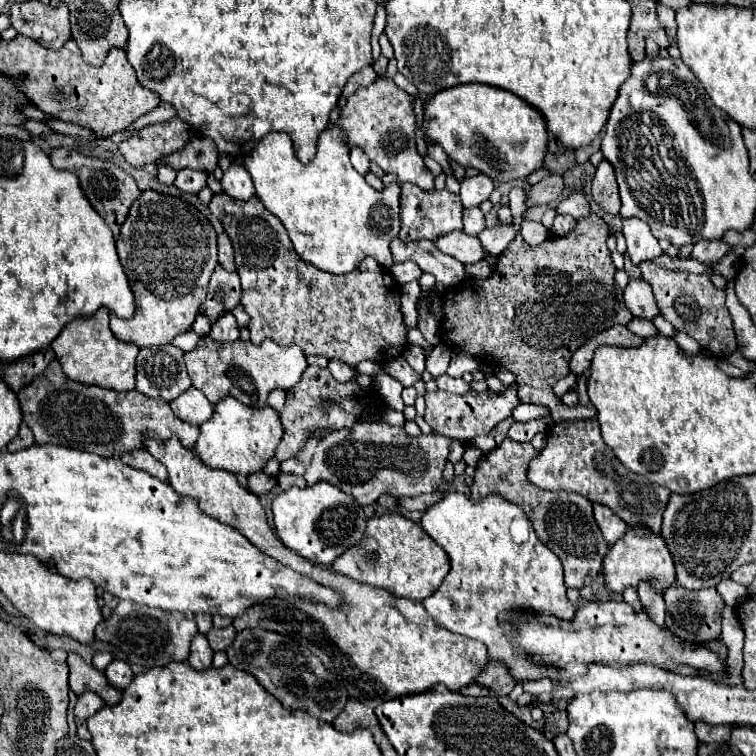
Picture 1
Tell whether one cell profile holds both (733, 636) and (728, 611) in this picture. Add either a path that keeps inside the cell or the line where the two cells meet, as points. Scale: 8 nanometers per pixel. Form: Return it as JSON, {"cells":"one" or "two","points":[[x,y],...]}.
{"cells":"one","points":[[728,624]]}

